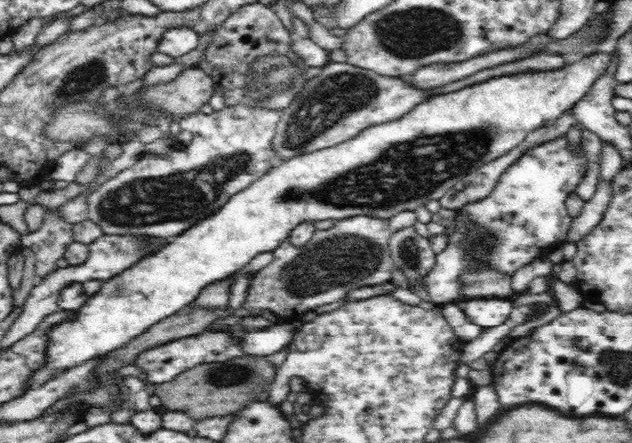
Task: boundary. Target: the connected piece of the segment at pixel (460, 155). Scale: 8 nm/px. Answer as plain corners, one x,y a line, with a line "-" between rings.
597,52
558,68
525,69
522,72
492,76
480,84
424,99
400,120
370,128
350,142
320,152
295,156
280,166
272,167
246,190
232,196
212,216
186,232
173,236
162,250
138,262
134,268
106,280
100,292
92,295
79,309
76,322
62,324
52,332
51,364
36,376
35,386
66,367
123,347
154,324
180,312
197,297
207,282
226,278
235,270
246,267
258,253
272,252
280,246
281,240
290,237
292,229
304,219
318,221
331,218
341,221
354,216
370,216
388,220
398,212
414,212
418,206
424,206
430,200
439,201
462,177
482,164
506,156
518,148
531,132
542,129
544,124
549,125
571,110
608,72
611,55

